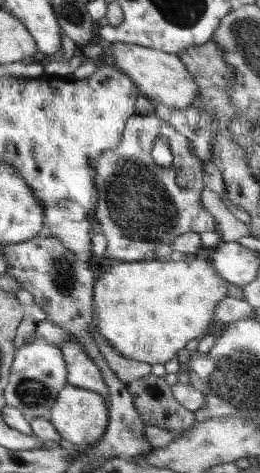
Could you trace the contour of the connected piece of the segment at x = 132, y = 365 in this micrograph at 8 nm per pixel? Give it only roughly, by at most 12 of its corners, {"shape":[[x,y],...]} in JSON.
{"shape":[[95,316],[87,329],[122,383],[151,374],[151,364],[120,355],[98,331]]}

